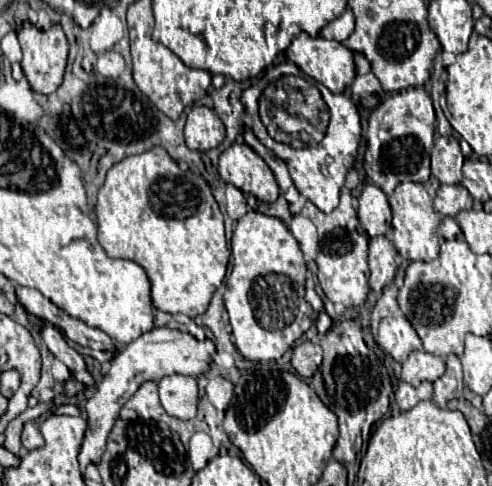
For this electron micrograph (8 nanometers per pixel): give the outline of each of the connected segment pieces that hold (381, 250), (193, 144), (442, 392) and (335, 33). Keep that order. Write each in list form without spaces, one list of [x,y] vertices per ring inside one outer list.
[[[373,237],[369,241],[369,287],[379,293],[395,279],[395,247],[387,237]]]
[[[193,107],[185,123],[185,143],[193,151],[209,151],[223,143],[225,125],[209,107]]]
[[[457,355],[447,357],[447,371],[433,383],[433,387],[435,387],[433,401],[439,407],[447,407],[447,401],[463,397],[463,373]]]
[[[347,7],[341,17],[337,17],[335,21],[331,21],[329,25],[325,25],[325,27],[321,29],[321,37],[325,37],[325,39],[335,39],[335,41],[343,43],[345,39],[349,39],[349,35],[353,33],[353,29],[355,29],[355,19],[353,19],[351,9]]]

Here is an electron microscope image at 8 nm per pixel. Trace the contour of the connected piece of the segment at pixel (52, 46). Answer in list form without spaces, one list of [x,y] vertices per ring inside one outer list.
[[[25,23],[23,29],[17,33],[21,49],[23,49],[23,73],[31,85],[33,91],[49,95],[51,91],[55,91],[61,83],[63,83],[63,73],[65,73],[65,65],[67,65],[67,39],[61,31],[59,25],[51,25],[51,29],[47,31],[39,31],[33,25]]]

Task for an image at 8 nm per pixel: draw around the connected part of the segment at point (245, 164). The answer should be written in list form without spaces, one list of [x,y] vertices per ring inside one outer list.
[[[233,143],[219,157],[219,175],[225,183],[271,203],[279,197],[279,185],[267,163],[245,143]]]

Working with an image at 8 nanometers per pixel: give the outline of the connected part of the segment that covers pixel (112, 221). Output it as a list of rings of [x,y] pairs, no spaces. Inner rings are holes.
[[[153,147],[141,155],[125,157],[109,169],[107,179],[99,189],[95,215],[99,225],[99,243],[105,253],[109,257],[131,259],[145,269],[151,281],[151,301],[155,309],[171,315],[183,313],[191,319],[207,311],[215,289],[225,279],[231,253],[223,231],[223,215],[203,177],[193,175],[191,171],[181,171],[165,149]]]

